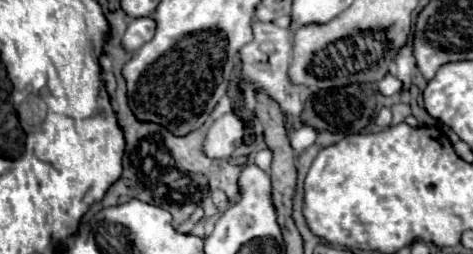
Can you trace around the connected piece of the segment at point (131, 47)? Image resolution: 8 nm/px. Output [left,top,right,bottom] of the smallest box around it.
[123,17,155,51]

